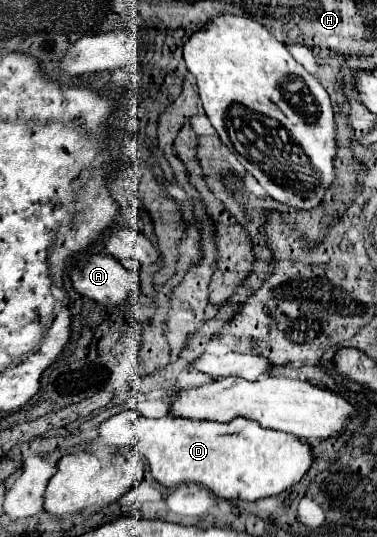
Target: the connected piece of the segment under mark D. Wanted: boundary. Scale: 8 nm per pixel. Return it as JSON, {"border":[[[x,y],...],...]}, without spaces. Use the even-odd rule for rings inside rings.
{"border":[[[122,411],[98,425],[98,435],[114,447],[130,447],[148,461],[152,477],[164,487],[200,483],[220,499],[256,501],[280,495],[310,469],[312,451],[294,435],[264,429],[248,419],[230,423],[190,421],[176,417],[146,419],[138,411]]]}

